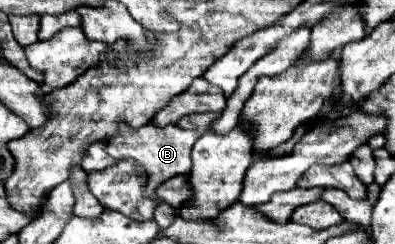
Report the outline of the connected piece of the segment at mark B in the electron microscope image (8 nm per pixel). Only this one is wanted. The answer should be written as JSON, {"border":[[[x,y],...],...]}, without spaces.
{"border":[[[120,124],[118,132],[110,138],[106,138],[106,152],[120,160],[120,158],[132,158],[136,160],[142,168],[146,168],[150,174],[158,176],[158,182],[164,182],[168,178],[174,178],[178,174],[188,174],[192,168],[192,160],[190,160],[190,150],[196,142],[196,134],[182,130],[176,124],[170,126],[162,126],[162,134],[158,134],[158,128],[154,124],[146,124],[146,130],[134,130],[128,124]]]}

